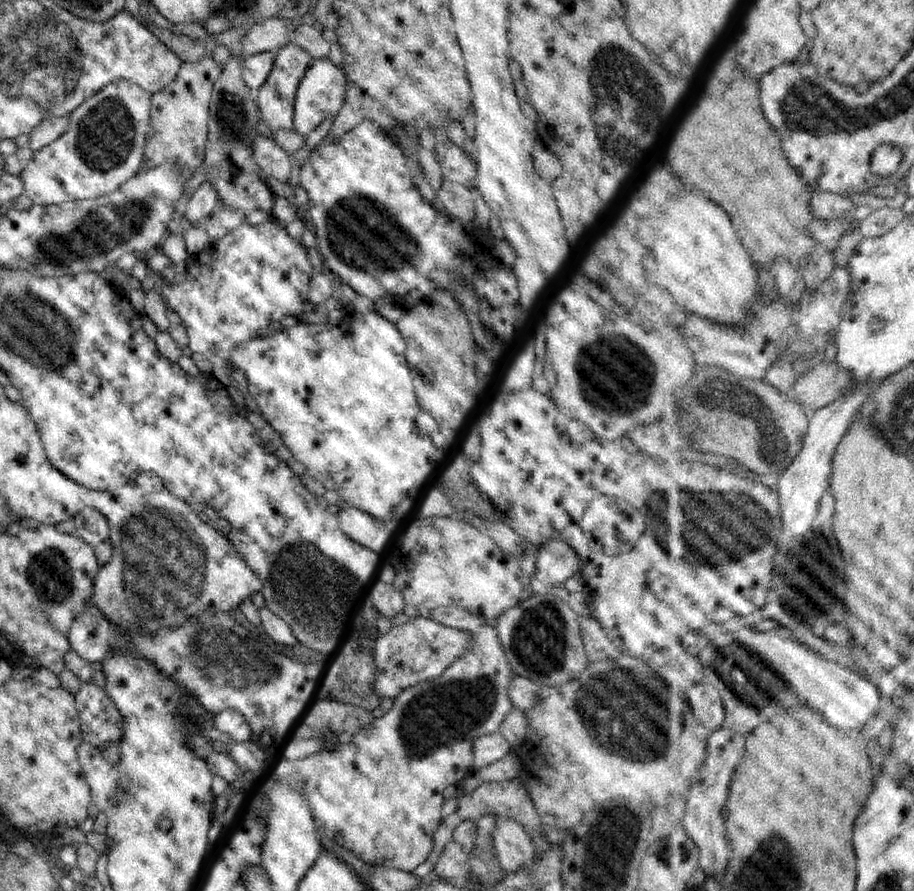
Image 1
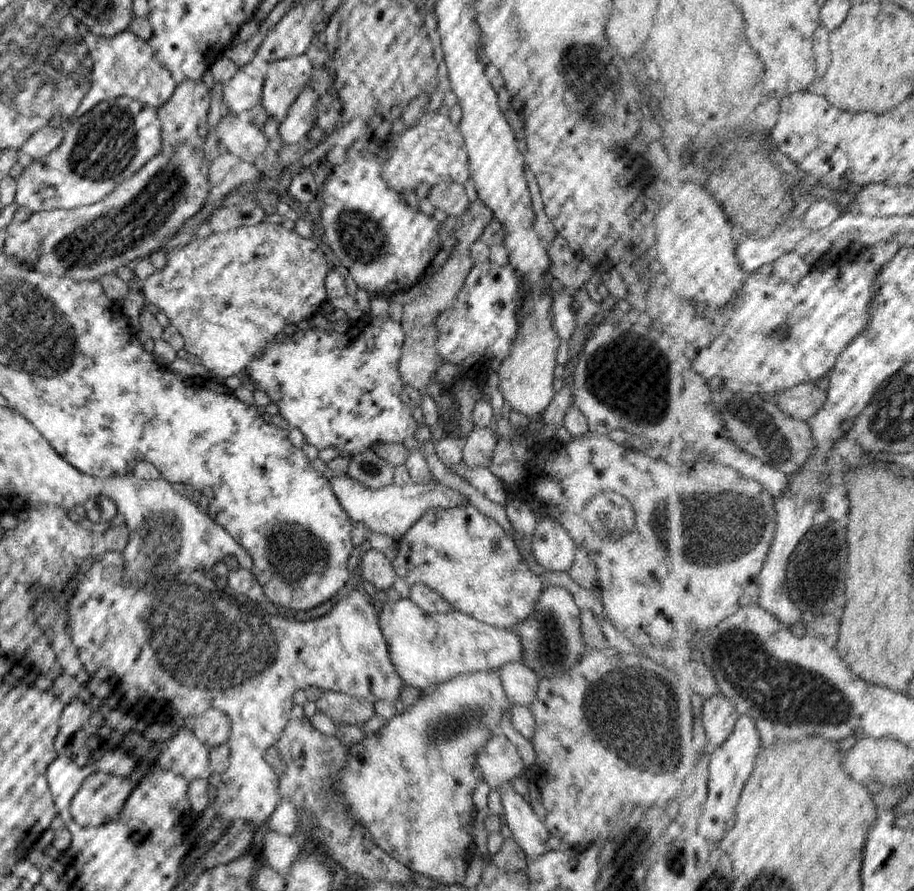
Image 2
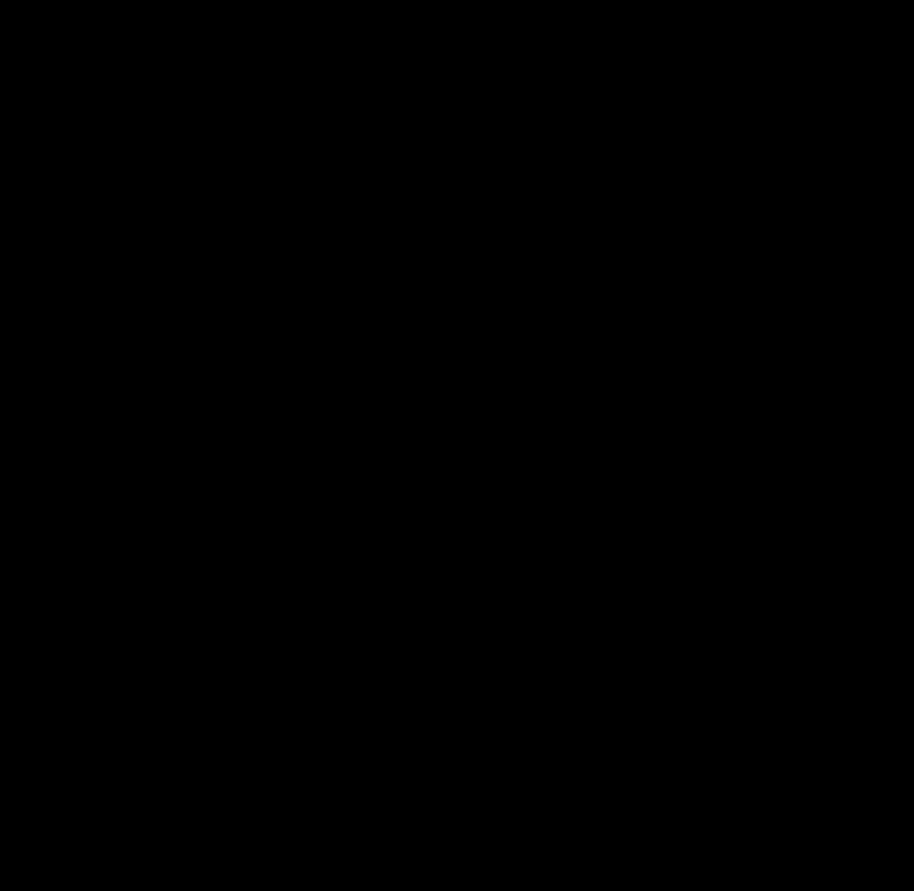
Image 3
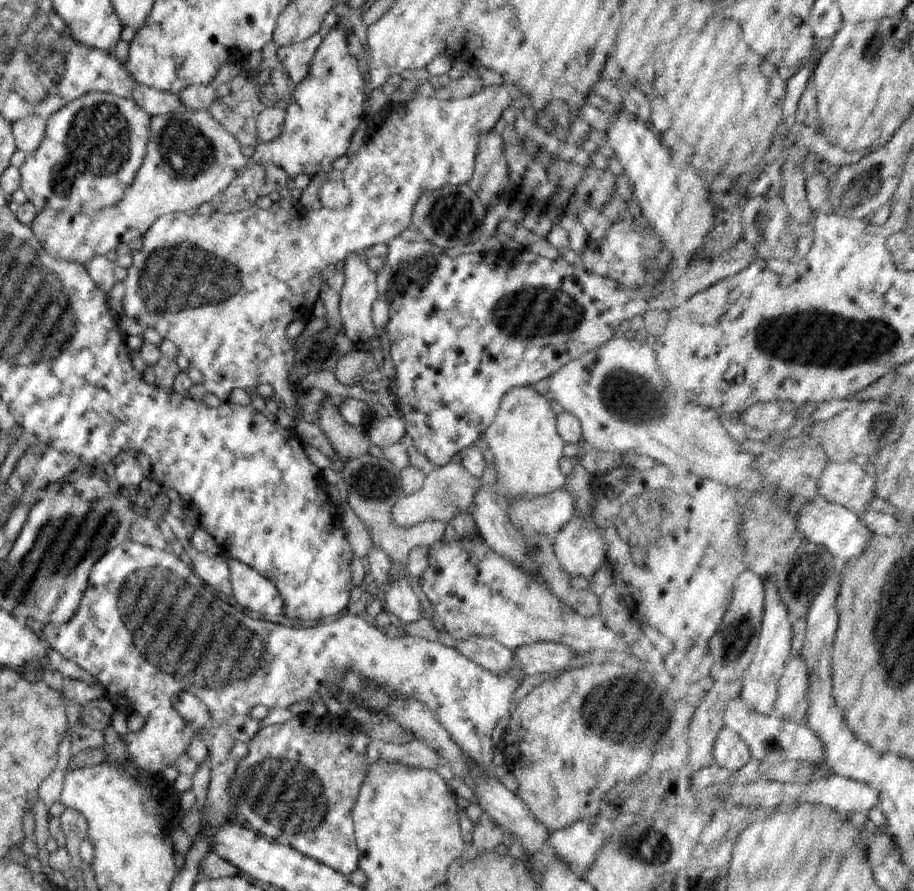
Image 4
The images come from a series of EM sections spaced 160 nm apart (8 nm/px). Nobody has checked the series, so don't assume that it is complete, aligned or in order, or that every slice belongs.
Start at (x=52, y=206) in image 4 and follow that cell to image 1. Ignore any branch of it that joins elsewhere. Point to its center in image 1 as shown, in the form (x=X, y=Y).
(x=105, y=138)

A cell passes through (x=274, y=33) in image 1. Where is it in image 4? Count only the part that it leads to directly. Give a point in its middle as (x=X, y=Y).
(x=302, y=18)

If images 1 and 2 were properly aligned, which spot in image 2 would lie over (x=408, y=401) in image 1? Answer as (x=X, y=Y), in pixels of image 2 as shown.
(x=404, y=377)

